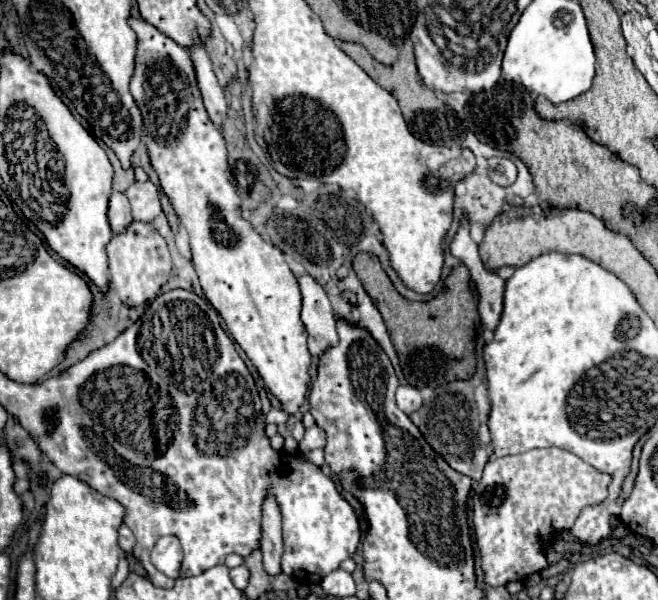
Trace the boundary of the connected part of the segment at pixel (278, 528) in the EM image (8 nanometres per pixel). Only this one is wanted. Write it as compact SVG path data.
M268 495L262 505L262 539L260 549L264 555L264 569L270 575L280 573L280 557L284 551L282 545L282 515L276 499Z

